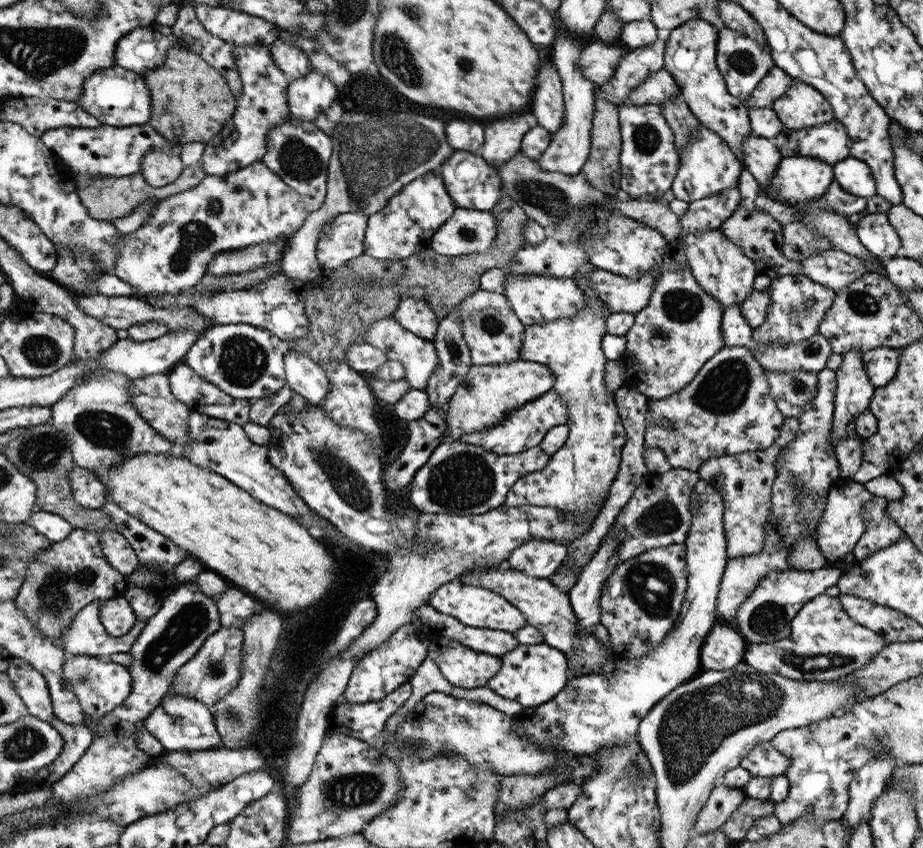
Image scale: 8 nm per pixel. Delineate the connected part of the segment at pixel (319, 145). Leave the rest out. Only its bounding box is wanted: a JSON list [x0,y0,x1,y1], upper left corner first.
[261,118,334,213]

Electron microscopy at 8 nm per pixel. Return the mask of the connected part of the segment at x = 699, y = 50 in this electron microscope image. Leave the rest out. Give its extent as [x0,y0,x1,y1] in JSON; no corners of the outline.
[663,18,752,162]

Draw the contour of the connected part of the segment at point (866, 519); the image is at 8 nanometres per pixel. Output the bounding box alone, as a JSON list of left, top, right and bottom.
[852,497,903,561]

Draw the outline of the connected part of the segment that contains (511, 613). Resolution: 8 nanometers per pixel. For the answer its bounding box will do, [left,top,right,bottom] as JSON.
[429,581,528,633]

